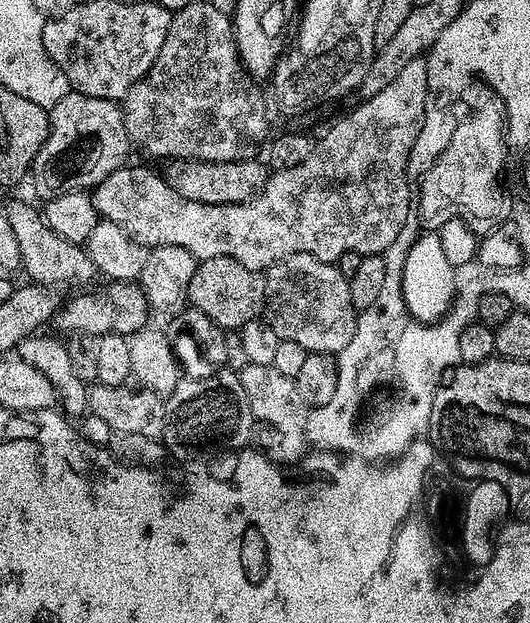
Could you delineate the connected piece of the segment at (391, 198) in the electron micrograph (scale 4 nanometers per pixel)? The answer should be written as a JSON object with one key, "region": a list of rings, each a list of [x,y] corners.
{"region":[[[418,57],[405,63],[405,67],[398,73],[397,79],[393,79],[393,83],[389,83],[389,87],[384,87],[381,91],[377,91],[377,95],[360,100],[358,103],[360,105],[348,117],[341,118],[323,138],[318,138],[315,141],[313,155],[309,155],[309,159],[305,159],[305,163],[288,169],[275,169],[268,176],[263,189],[249,201],[233,203],[232,205],[193,203],[189,199],[185,199],[185,195],[177,195],[177,191],[173,191],[173,187],[169,187],[166,176],[159,174],[158,177],[153,170],[146,169],[143,165],[131,163],[124,168],[113,171],[113,175],[109,175],[103,182],[95,186],[93,190],[95,209],[99,212],[102,220],[119,224],[124,232],[140,241],[144,246],[185,247],[185,251],[189,251],[203,263],[218,256],[229,256],[229,258],[237,260],[238,263],[243,263],[245,267],[266,271],[272,265],[276,265],[278,261],[283,261],[286,257],[292,257],[298,253],[308,253],[317,259],[332,263],[338,262],[339,257],[349,251],[364,255],[378,254],[393,243],[393,239],[401,231],[402,224],[405,223],[409,211],[413,208],[412,198],[411,201],[407,198],[407,192],[410,189],[412,192],[413,189],[413,185],[407,182],[407,164],[411,161],[411,152],[415,149],[415,140],[423,133],[423,121],[426,122],[429,117],[426,113],[426,60],[423,57]]]}

